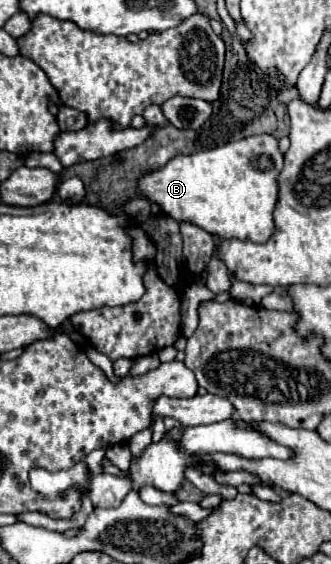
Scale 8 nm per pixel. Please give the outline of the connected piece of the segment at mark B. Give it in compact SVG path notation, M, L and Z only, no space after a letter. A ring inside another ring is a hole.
M256 134L216 150L176 156L162 170L144 176L140 188L148 200L160 204L176 222L192 222L224 240L236 238L264 244L276 232L274 208L278 202L280 168L284 168L284 154L278 148L278 138ZM260 156L268 156L274 166L260 166Z

